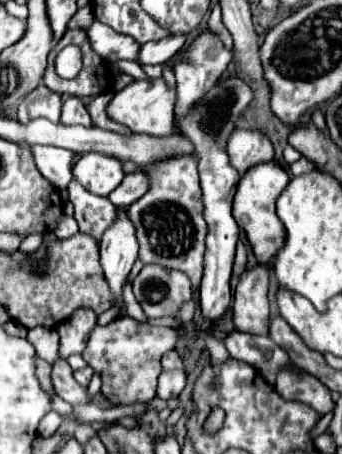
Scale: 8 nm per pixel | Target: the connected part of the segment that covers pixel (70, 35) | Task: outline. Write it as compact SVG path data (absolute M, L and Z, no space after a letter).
M69 29L61 37L61 41L55 45L53 53L59 53L69 43L79 45L83 49L83 69L81 69L81 73L71 81L61 79L53 69L55 57L49 57L49 65L47 65L47 71L45 71L45 77L43 77L45 85L51 91L69 93L69 95L75 95L75 97L93 97L93 95L105 93L109 89L109 83L111 83L111 71L109 71L107 63L97 53L93 53L87 33L83 33L79 29L75 29L75 31Z

